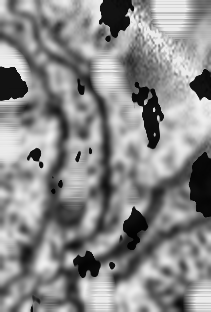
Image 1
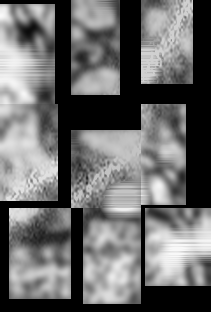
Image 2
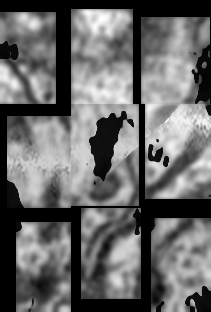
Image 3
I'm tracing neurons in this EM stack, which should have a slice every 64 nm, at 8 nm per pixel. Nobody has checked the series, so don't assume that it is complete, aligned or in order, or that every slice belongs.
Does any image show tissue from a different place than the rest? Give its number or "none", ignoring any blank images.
2

